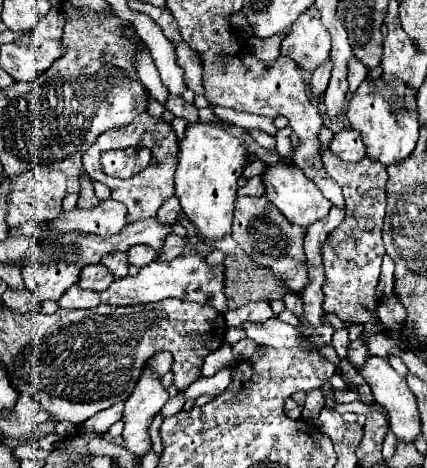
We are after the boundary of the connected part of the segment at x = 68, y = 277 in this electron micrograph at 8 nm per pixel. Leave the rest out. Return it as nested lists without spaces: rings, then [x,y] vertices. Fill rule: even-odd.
[[[56,262],[56,264],[30,264],[22,270],[26,288],[38,300],[58,300],[72,284],[78,282],[82,266]]]

